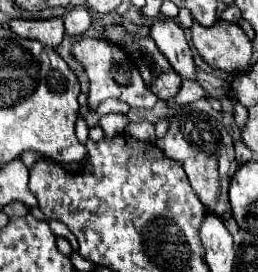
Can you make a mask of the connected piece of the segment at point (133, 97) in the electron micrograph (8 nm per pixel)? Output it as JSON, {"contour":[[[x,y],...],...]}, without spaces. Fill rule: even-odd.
{"contour":[[[81,37],[73,45],[73,55],[77,61],[83,63],[85,71],[89,75],[89,81],[91,81],[89,99],[87,99],[87,105],[91,111],[95,111],[99,107],[99,103],[105,99],[119,99],[133,109],[141,109],[141,107],[151,109],[157,103],[157,97],[149,91],[149,87],[145,87],[145,81],[141,79],[141,71],[137,69],[137,65],[129,59],[129,55],[121,47],[115,47],[113,43],[109,43],[105,39]]]}

